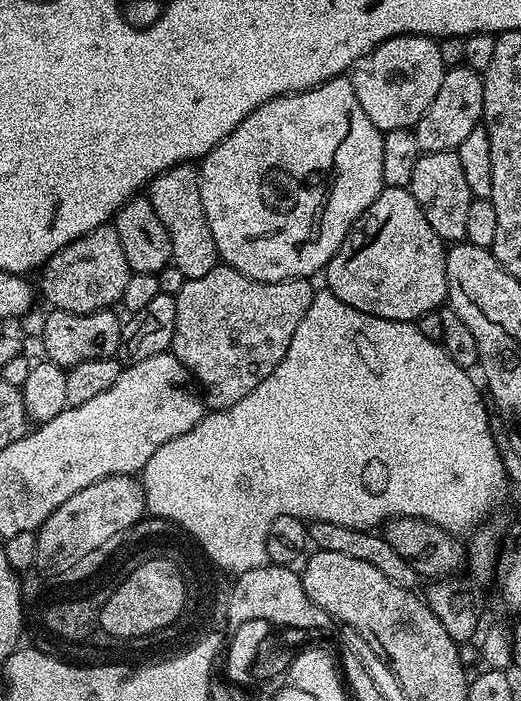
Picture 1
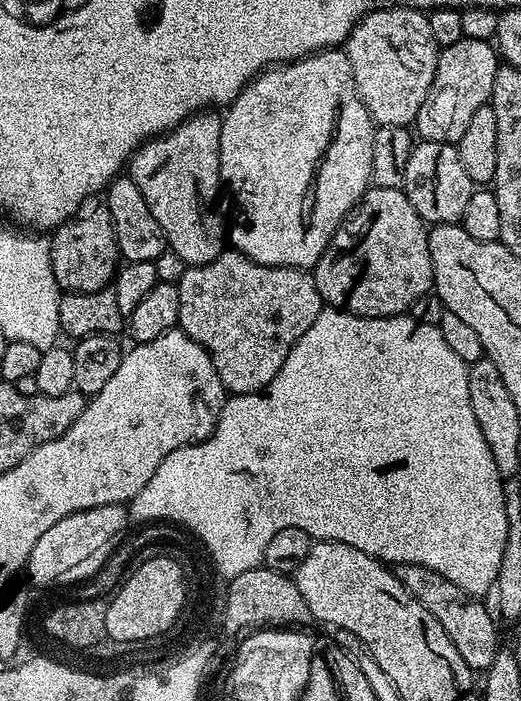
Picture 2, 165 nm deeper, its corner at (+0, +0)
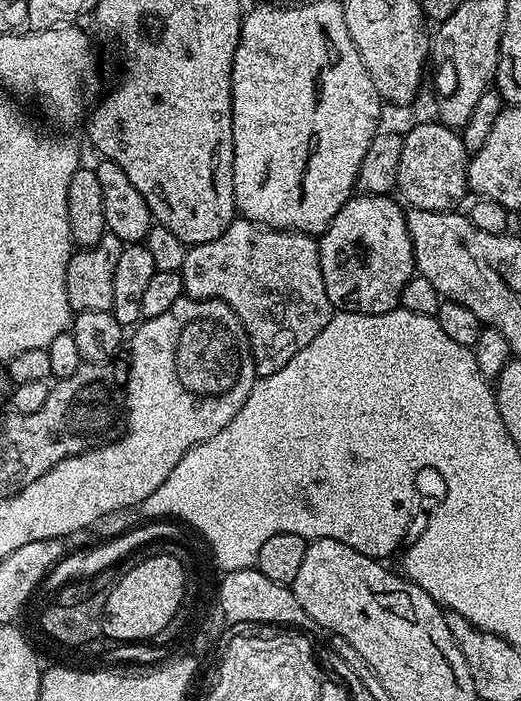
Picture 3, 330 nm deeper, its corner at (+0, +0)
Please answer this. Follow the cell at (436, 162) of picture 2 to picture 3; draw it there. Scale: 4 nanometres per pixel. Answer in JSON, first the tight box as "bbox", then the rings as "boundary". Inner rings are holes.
{"bbox":[396,122,470,212],"boundary":[[[439,122],[416,124],[403,133],[402,158],[398,161],[396,188],[404,195],[403,203],[431,212],[451,212],[459,209],[464,192],[469,191],[468,162],[470,154],[464,148],[464,137],[455,128]]]}

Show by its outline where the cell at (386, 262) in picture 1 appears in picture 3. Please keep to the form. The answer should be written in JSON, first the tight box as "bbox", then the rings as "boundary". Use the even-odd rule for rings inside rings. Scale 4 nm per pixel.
{"bbox":[319,195,417,314],"boundary":[[[353,195],[319,237],[322,282],[333,309],[386,314],[400,307],[402,286],[406,286],[417,271],[408,217],[405,209],[392,199],[391,195]]]}

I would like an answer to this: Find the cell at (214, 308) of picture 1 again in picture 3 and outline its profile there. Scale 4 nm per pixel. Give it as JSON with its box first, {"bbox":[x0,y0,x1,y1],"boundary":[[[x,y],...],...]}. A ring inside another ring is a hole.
{"bbox":[179,218,334,377],"boundary":[[[237,218],[218,238],[191,245],[179,273],[185,296],[221,300],[238,314],[248,331],[257,377],[282,370],[302,346],[310,346],[322,334],[322,326],[334,315],[322,282],[320,245],[306,232],[265,228]]]}

